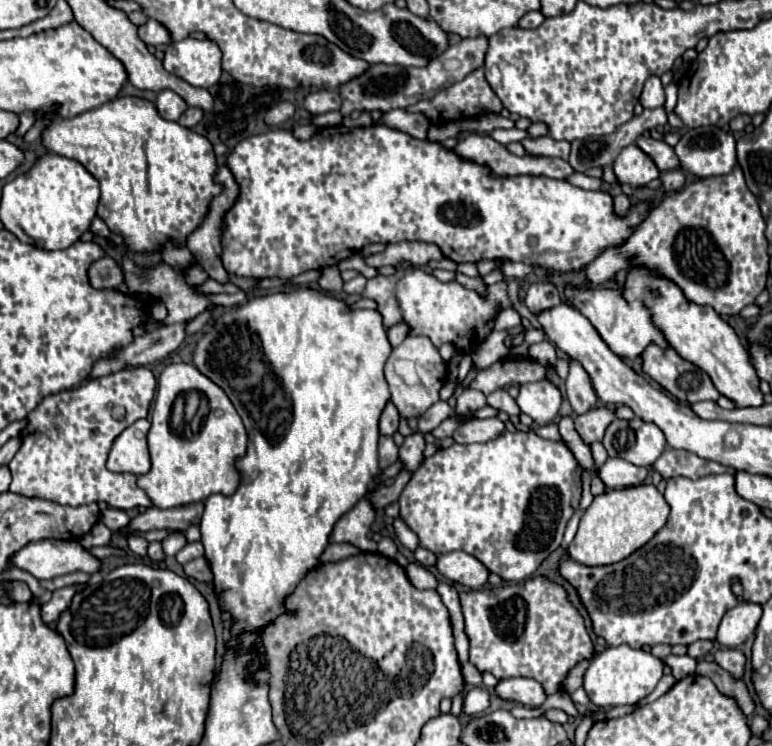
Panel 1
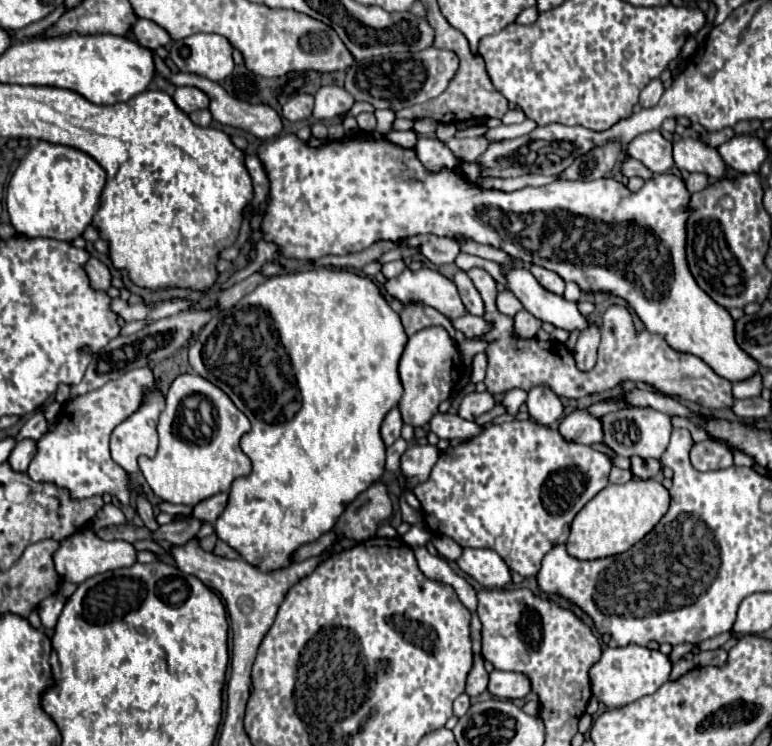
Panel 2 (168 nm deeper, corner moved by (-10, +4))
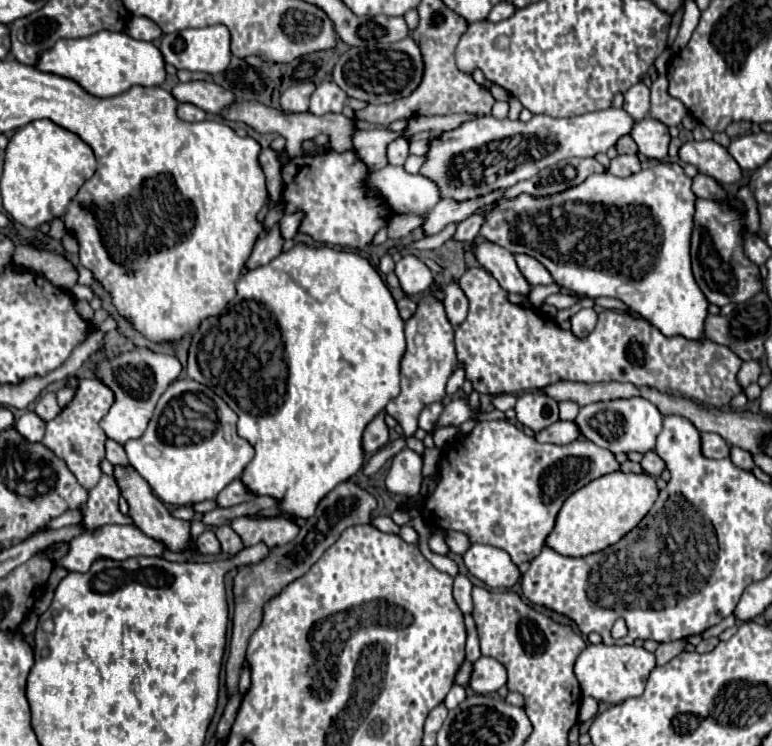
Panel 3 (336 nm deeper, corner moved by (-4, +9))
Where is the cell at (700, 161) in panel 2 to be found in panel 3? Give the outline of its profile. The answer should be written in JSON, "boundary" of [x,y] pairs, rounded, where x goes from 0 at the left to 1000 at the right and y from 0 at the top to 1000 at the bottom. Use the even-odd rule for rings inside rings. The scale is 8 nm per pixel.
{"boundary":[[[926,188],[885,190],[880,198],[880,212],[890,220],[903,223],[908,233],[921,236],[934,247],[949,247],[960,239],[957,220]]]}

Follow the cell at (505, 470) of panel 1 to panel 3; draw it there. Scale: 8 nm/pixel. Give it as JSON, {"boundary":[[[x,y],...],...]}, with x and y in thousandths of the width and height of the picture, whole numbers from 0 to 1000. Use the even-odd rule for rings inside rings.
{"boundary":[[[626,563],[610,576],[610,582],[589,590],[571,606],[569,646],[561,662],[551,670],[545,692],[561,708],[592,710],[600,713],[610,727],[654,737],[665,756],[672,759],[677,753],[688,753],[701,740],[711,713],[716,713],[727,676],[758,649],[797,630],[802,630],[797,611],[758,587],[750,587],[734,598],[701,595],[659,563]]]}

